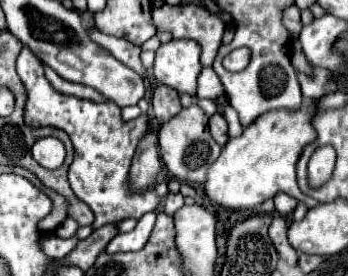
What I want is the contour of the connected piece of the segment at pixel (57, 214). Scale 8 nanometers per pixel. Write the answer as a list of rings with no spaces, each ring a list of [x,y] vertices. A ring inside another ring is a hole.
[[[45,189],[43,193],[49,195],[49,199],[53,201],[53,209],[51,209],[51,213],[45,219],[41,219],[41,223],[37,227],[43,233],[53,233],[65,221],[65,217],[67,217],[67,201],[59,193],[55,193],[53,189]]]

